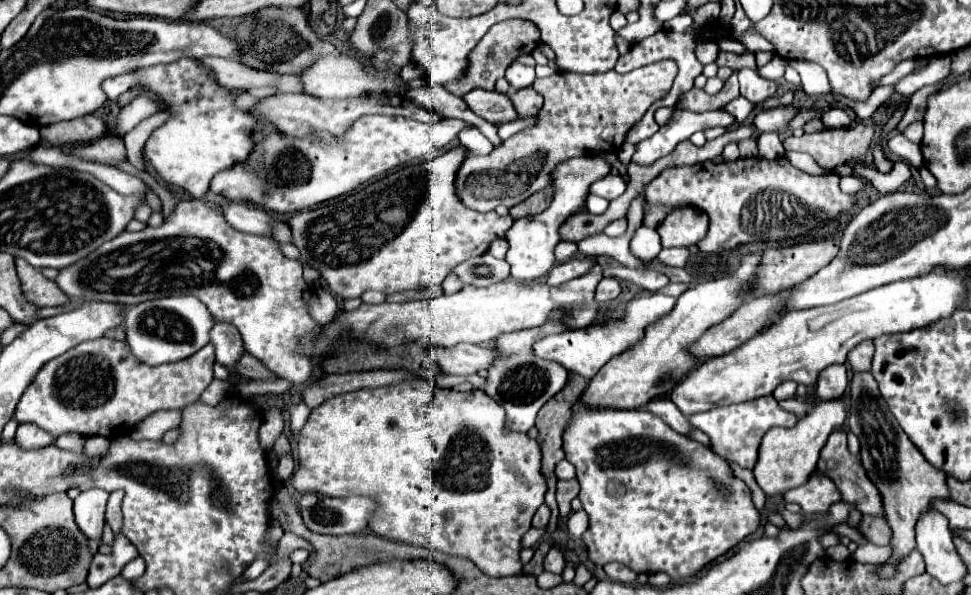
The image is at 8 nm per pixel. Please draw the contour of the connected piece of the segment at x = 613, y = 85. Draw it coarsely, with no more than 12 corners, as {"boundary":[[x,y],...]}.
{"boundary":[[673,61],[535,79],[537,123],[469,155],[457,193],[513,207],[557,165],[617,153]]}

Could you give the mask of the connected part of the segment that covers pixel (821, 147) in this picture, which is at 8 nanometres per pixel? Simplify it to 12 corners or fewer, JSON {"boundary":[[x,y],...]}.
{"boundary":[[857,129],[789,135],[785,151],[809,153],[821,167],[863,153]]}

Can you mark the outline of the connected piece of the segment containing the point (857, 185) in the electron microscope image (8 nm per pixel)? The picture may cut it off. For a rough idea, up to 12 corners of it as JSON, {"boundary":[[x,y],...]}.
{"boundary":[[857,175],[841,179],[845,193],[859,193],[865,183]]}

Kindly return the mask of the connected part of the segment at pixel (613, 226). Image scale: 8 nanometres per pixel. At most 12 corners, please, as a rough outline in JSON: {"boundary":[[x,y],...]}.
{"boundary":[[626,217],[609,223],[607,237],[623,235]]}

